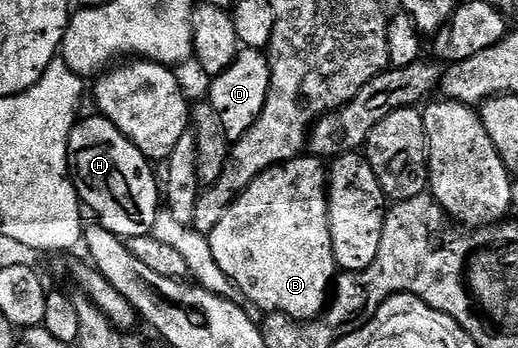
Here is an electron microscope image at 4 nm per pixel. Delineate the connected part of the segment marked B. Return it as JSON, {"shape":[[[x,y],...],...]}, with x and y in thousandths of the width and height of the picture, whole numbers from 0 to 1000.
{"shape":[[[602,448],[564,454],[560,466],[548,466],[527,477],[481,532],[465,560],[452,575],[446,598],[423,632],[423,647],[400,678],[407,707],[407,727],[450,819],[458,828],[463,853],[483,879],[498,879],[512,902],[544,902],[556,914],[568,914],[571,925],[602,925],[606,914],[620,911],[631,879],[631,859],[639,845],[639,825],[654,784],[654,767],[647,747],[647,724],[639,713],[639,655],[635,652],[635,549],[631,543],[631,477],[622,457]]]}

